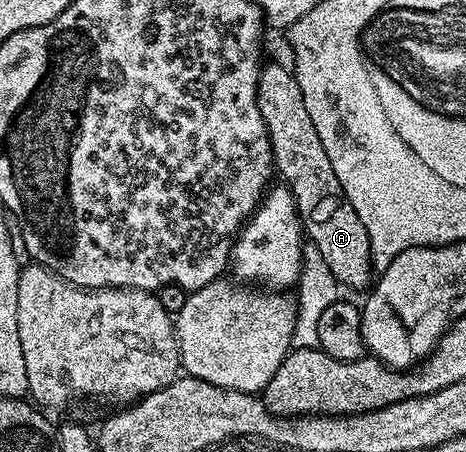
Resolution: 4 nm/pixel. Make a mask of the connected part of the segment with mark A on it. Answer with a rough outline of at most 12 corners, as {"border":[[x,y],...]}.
{"border":[[259,71],[278,177],[340,287],[373,282],[365,224],[294,73]]}

